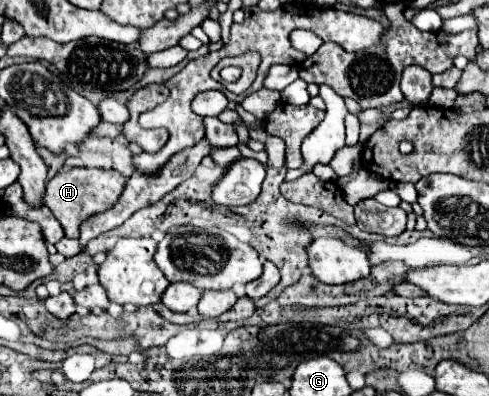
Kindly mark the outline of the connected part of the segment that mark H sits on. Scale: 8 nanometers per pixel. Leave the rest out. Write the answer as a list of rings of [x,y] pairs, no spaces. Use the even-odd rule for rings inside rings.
[[[71,168],[71,170],[59,170],[49,182],[47,182],[47,194],[45,194],[45,206],[53,212],[53,216],[59,220],[59,224],[65,230],[67,238],[77,238],[79,234],[79,222],[83,218],[97,214],[101,210],[111,208],[119,194],[123,192],[125,176],[117,170],[105,170],[105,168]]]

